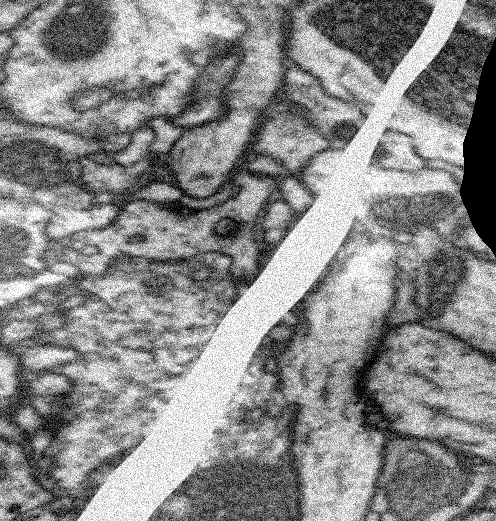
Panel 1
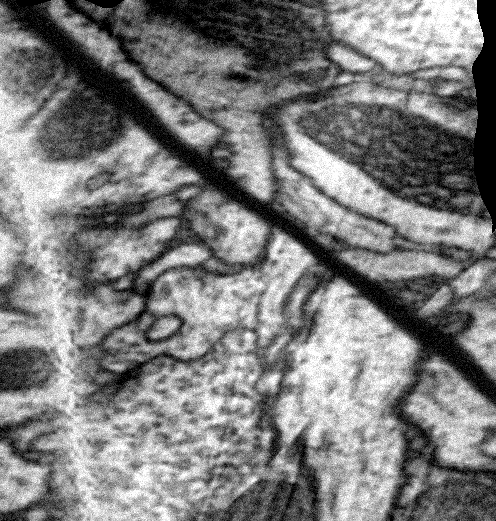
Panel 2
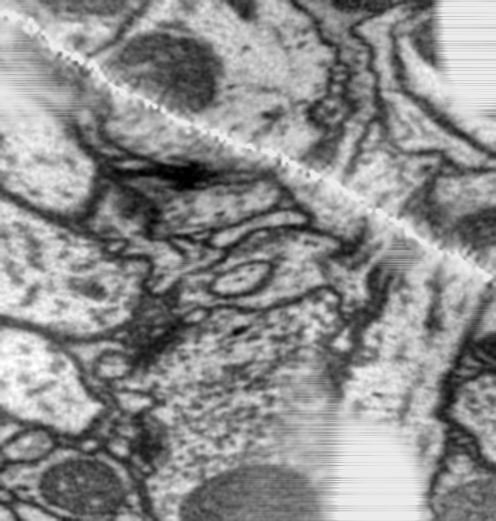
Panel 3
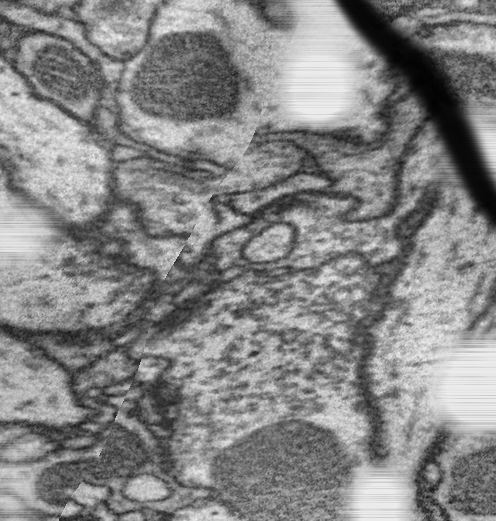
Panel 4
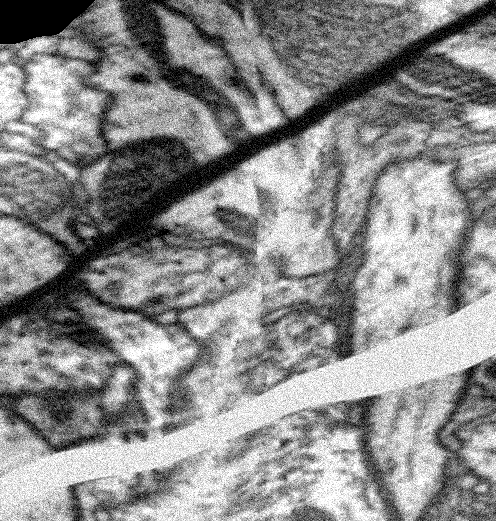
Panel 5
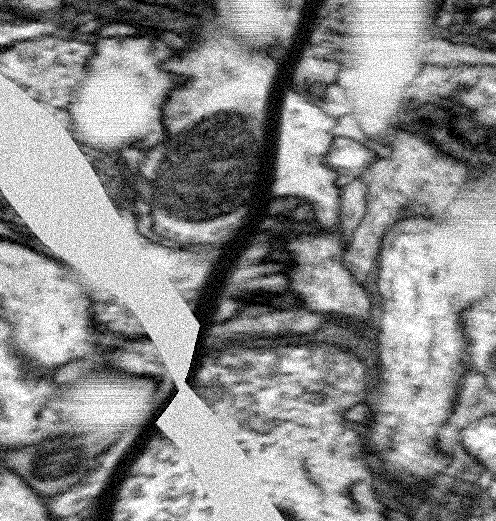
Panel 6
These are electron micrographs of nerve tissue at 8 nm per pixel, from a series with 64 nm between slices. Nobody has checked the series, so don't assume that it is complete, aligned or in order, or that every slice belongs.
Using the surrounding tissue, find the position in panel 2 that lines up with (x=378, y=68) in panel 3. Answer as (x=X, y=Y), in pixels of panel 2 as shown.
(x=275, y=148)

